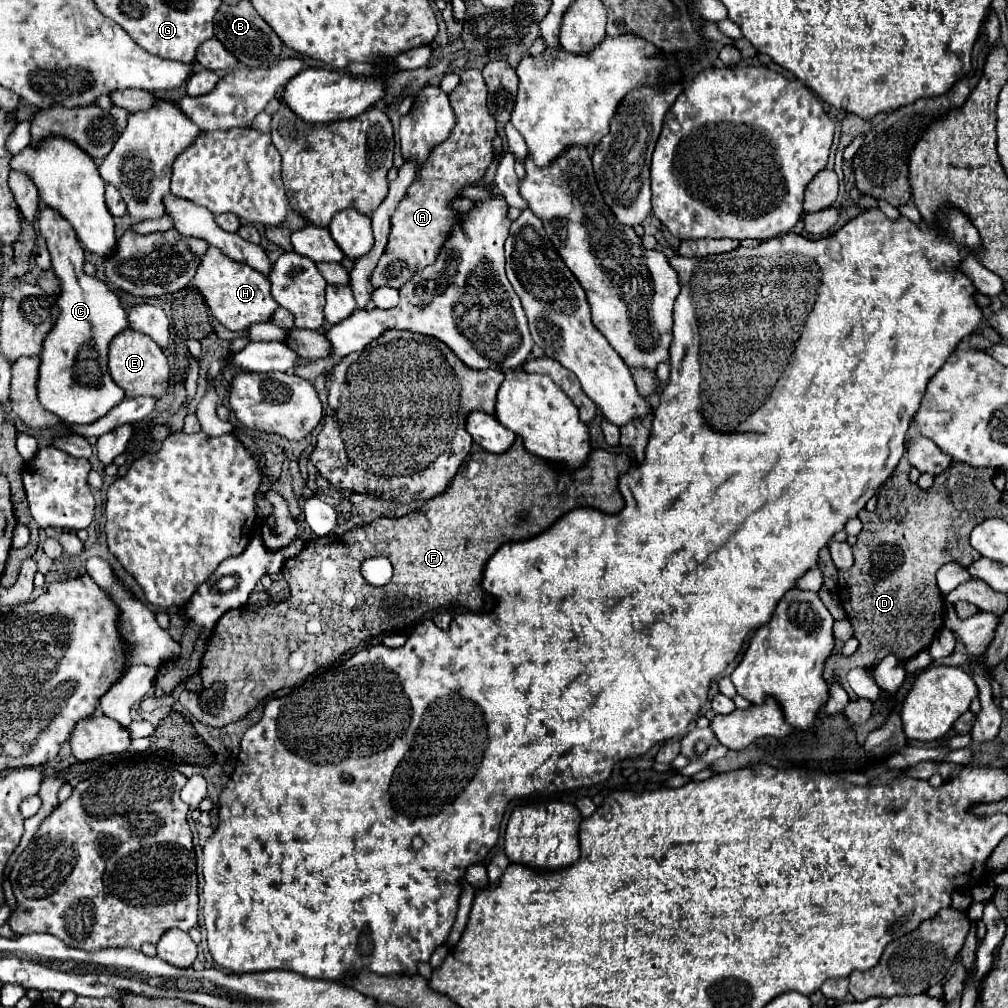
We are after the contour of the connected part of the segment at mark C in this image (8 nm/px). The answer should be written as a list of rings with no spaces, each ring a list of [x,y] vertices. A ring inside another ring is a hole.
[[[43,207],[37,225],[51,253],[51,269],[61,283],[57,297],[59,317],[45,335],[39,355],[37,397],[47,411],[55,413],[65,423],[93,423],[125,397],[123,389],[115,385],[107,371],[107,351],[111,339],[127,327],[127,313],[117,293],[111,291],[105,281],[83,271],[85,253],[67,219],[51,211],[51,207]]]

